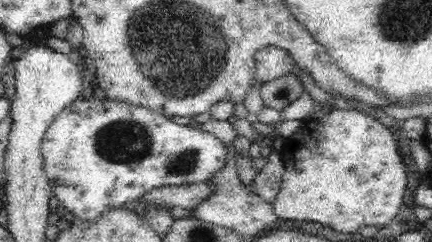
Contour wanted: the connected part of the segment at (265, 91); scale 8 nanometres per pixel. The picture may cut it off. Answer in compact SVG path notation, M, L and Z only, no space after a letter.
M287 74L285 78L262 83L259 96L263 100L264 108L283 112L304 92L303 85L300 84L301 81L297 81L291 74Z

